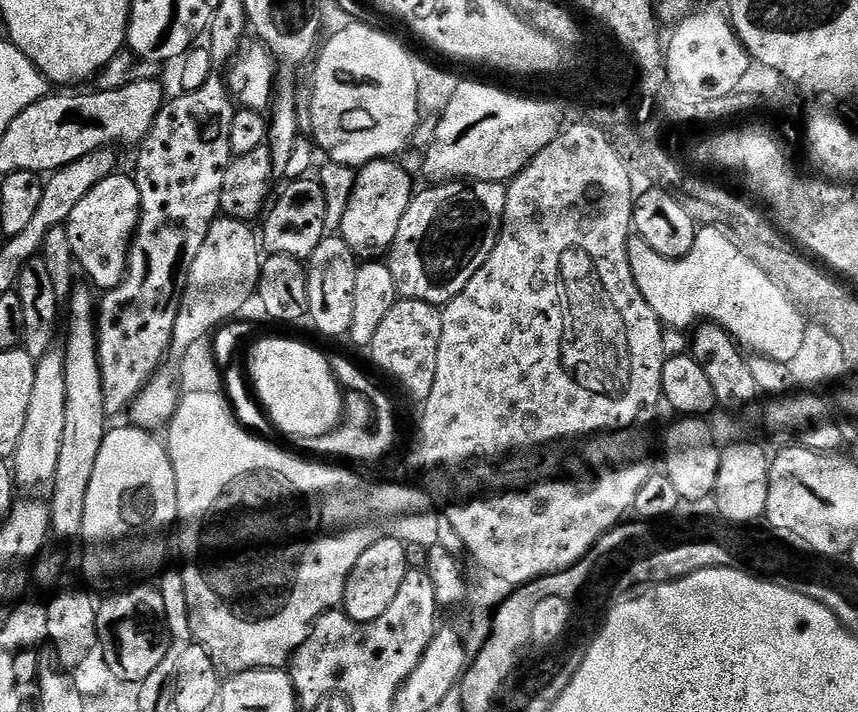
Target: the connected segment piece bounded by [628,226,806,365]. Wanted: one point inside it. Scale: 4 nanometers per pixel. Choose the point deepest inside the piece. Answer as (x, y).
(718, 282)

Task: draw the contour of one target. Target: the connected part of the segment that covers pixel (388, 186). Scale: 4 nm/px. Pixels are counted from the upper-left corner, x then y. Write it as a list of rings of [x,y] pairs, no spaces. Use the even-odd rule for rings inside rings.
[[[395,159],[375,160],[363,165],[355,173],[352,193],[348,196],[348,205],[344,208],[344,217],[340,220],[339,235],[352,247],[360,258],[380,258],[391,249],[398,234],[398,222],[410,206],[414,195],[412,180],[408,172]]]

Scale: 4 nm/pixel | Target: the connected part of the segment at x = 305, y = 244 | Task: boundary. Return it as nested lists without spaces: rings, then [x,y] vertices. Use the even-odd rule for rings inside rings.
[[[305,178],[285,183],[284,193],[277,198],[276,205],[274,200],[267,209],[263,217],[265,220],[262,244],[269,253],[307,258],[312,255],[318,242],[324,240],[326,235],[324,227],[328,224],[328,200],[324,197],[323,186],[312,179]]]

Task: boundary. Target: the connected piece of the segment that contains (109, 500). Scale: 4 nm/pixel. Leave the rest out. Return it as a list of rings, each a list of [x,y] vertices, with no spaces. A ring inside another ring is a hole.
[[[116,428],[105,431],[102,450],[94,462],[89,493],[86,494],[85,517],[80,542],[84,544],[82,566],[85,574],[94,579],[114,578],[130,572],[140,572],[156,567],[166,554],[166,532],[178,520],[178,494],[174,466],[168,457],[163,439],[147,428]]]

